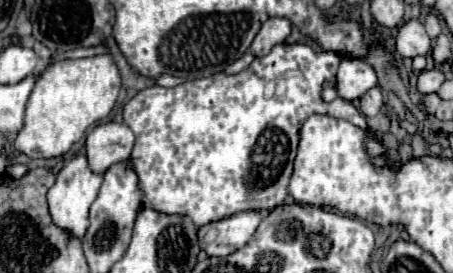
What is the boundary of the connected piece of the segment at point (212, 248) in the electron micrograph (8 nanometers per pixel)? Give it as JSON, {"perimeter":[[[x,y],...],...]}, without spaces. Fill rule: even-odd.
{"perimeter":[[[240,211],[220,221],[212,221],[198,231],[200,249],[210,257],[226,257],[242,249],[262,221],[262,211]]]}

